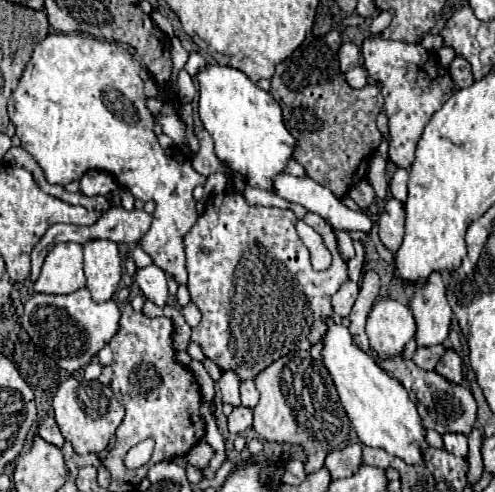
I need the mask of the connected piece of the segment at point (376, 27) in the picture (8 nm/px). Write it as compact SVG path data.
M382 11L382 13L378 13L374 19L372 19L372 25L370 25L370 33L372 33L372 37L378 37L378 35L382 35L382 31L390 25L390 13L386 13L386 11Z

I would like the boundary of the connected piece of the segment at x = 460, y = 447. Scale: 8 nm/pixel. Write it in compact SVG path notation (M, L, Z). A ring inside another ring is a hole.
M444 433L444 449L456 457L466 457L468 455L468 441L466 435L462 433Z

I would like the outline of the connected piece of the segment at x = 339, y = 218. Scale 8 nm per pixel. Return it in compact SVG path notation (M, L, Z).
M278 173L272 177L272 185L276 195L286 201L300 203L308 211L322 215L336 231L366 231L370 233L370 219L364 213L350 211L330 189L316 183L310 177L294 177L286 173Z

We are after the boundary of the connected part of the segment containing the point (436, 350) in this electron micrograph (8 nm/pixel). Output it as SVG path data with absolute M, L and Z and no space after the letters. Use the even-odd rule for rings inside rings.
M432 345L432 347L418 347L412 361L424 369L424 371L434 371L436 363L442 359L442 355L446 353L444 345Z

